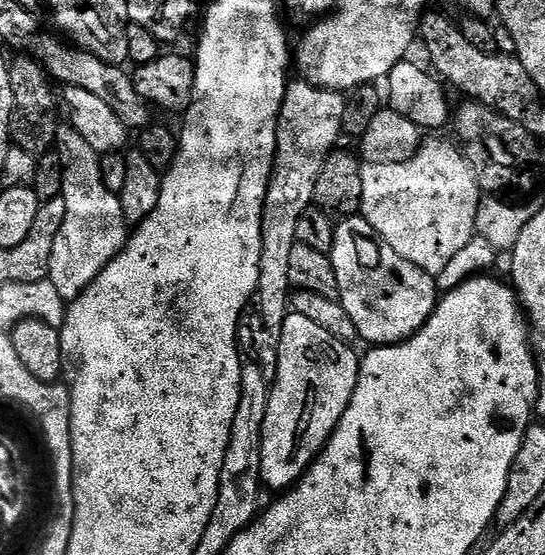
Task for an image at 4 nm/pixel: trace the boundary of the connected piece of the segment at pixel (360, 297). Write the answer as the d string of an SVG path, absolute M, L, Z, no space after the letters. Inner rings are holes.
M362 214L348 215L335 223L330 257L333 273L337 273L338 301L353 319L360 340L368 339L371 345L403 343L412 339L435 311L436 280L393 253Z

